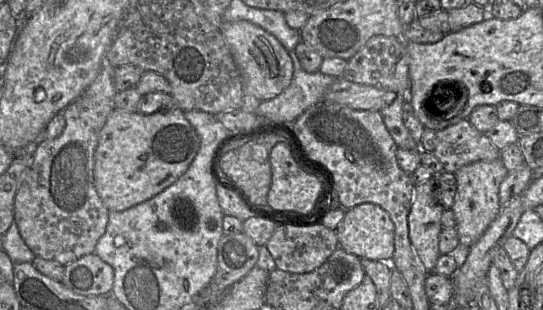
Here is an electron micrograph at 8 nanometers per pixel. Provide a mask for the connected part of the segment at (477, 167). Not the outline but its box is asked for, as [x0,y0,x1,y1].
[451,158,508,251]

